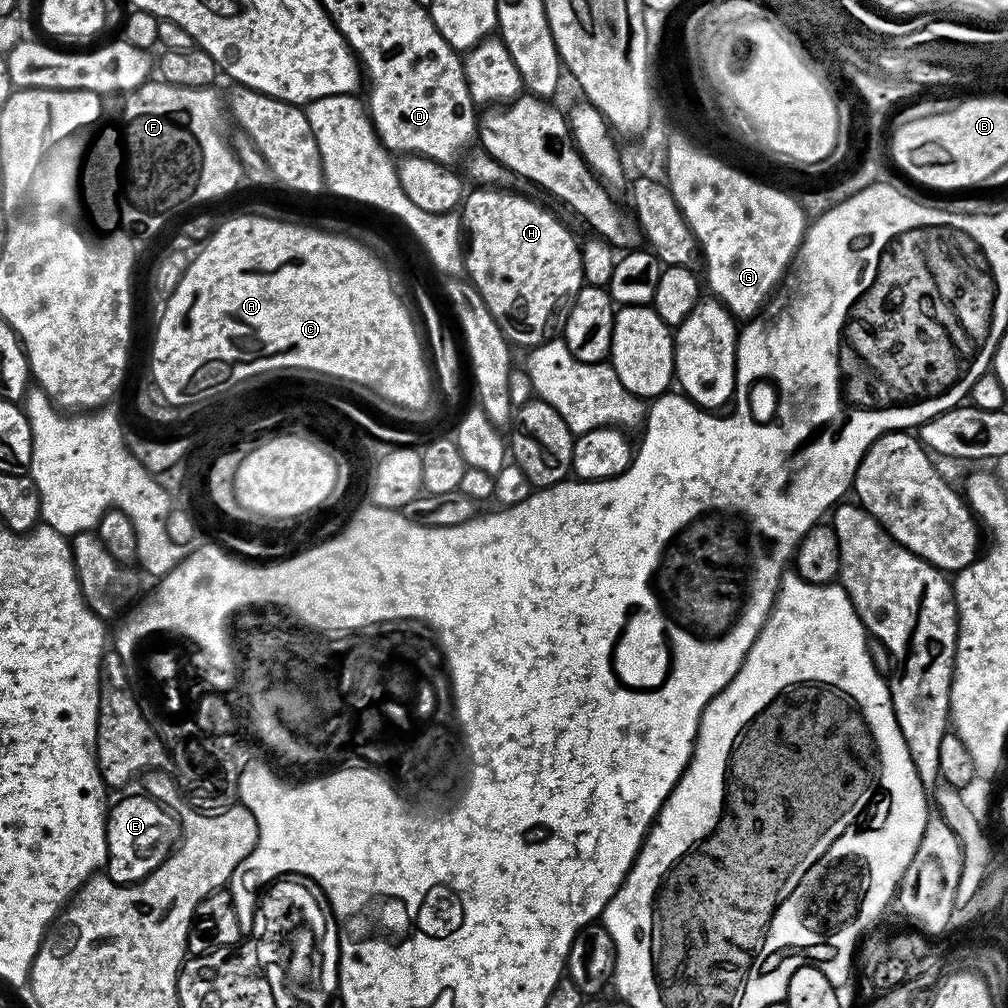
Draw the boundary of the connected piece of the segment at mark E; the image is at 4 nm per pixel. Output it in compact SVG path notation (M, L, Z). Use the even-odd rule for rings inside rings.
M144 792L130 794L111 805L106 834L108 861L105 873L115 884L125 886L144 880L159 869L184 837L179 817Z

